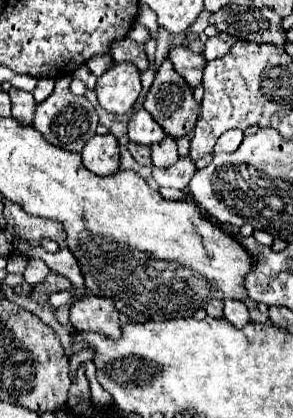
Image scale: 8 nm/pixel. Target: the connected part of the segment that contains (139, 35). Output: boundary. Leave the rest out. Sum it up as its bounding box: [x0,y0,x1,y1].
[127,22,151,44]

